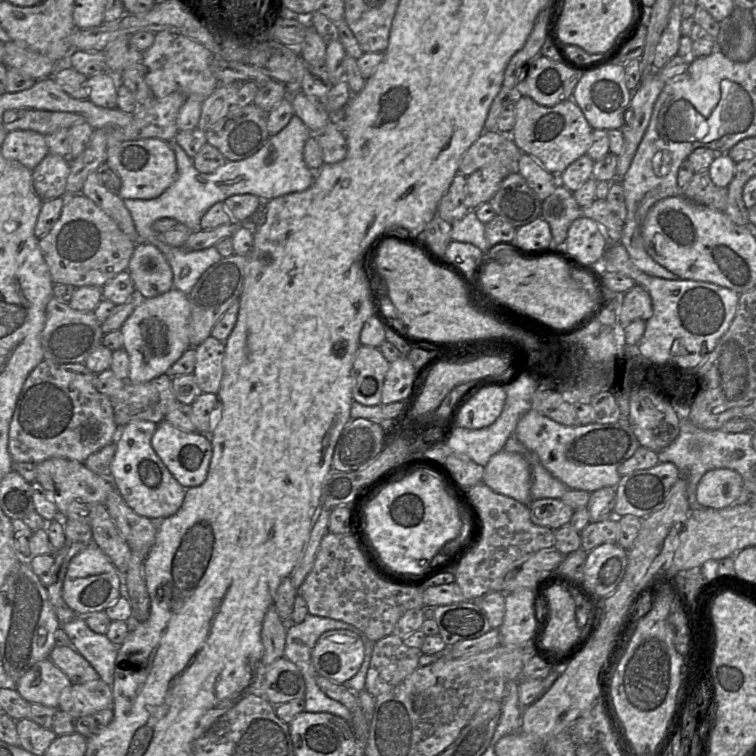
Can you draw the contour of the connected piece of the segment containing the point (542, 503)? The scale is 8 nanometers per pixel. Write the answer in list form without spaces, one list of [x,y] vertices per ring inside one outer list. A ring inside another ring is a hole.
[[[554,498],[533,500],[529,509],[534,524],[552,530],[557,530],[568,524],[574,513],[574,510],[561,499]]]

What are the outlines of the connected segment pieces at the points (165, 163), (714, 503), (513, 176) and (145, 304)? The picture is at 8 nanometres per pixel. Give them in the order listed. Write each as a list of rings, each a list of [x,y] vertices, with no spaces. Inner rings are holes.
[[[146,138],[122,142],[108,149],[105,162],[121,179],[118,196],[123,200],[149,200],[159,197],[177,177],[175,153],[169,142]]]
[[[728,468],[706,472],[696,488],[697,502],[708,508],[727,508],[742,499],[743,480],[740,474]]]
[[[510,173],[504,178],[489,204],[496,215],[503,217],[515,228],[541,216],[542,201],[519,173]]]
[[[175,288],[159,296],[142,299],[123,323],[123,348],[129,356],[128,381],[139,384],[163,374],[190,348],[189,325],[191,308],[188,296]]]

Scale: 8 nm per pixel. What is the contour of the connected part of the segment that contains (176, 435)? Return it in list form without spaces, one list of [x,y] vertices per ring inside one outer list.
[[[163,420],[157,425],[151,439],[151,446],[184,488],[197,487],[206,480],[212,458],[212,444],[209,435],[185,432]]]

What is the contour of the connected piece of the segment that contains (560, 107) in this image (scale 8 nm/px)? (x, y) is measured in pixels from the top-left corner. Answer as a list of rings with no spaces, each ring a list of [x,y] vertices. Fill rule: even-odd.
[[[523,95],[516,101],[512,140],[522,153],[533,157],[545,170],[554,175],[560,175],[571,163],[587,154],[592,143],[592,132],[592,127],[572,99],[551,107],[539,105]]]

